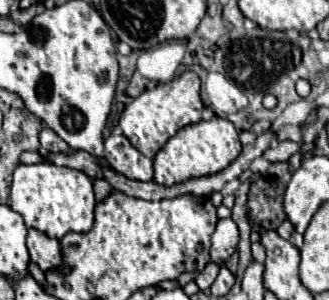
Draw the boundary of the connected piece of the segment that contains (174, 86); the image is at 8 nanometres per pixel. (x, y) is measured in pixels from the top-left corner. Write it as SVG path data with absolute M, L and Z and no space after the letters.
M186 70L166 84L158 84L152 90L144 90L138 98L128 104L120 116L120 128L124 136L148 158L154 158L156 152L172 138L180 128L200 122L200 110L204 108L200 100L200 78L196 72Z

